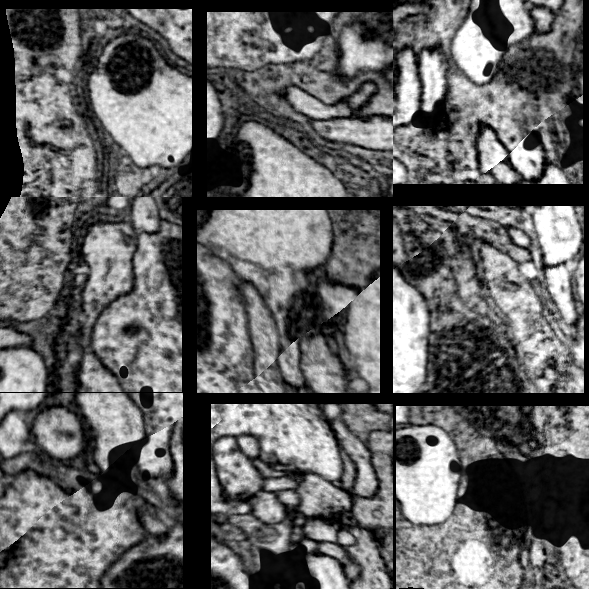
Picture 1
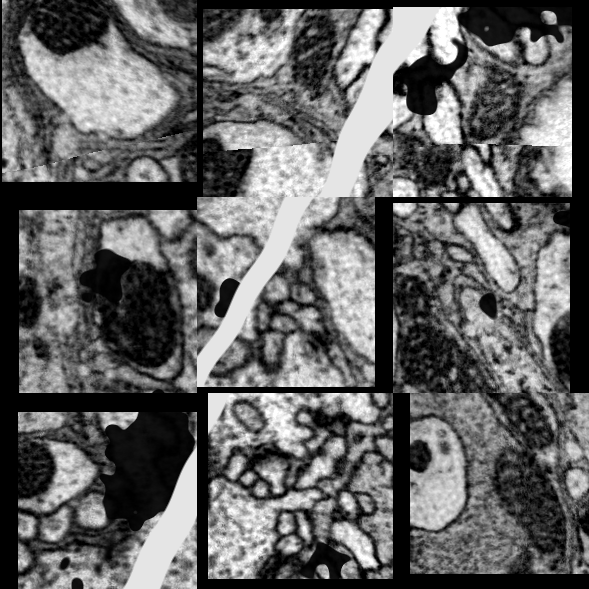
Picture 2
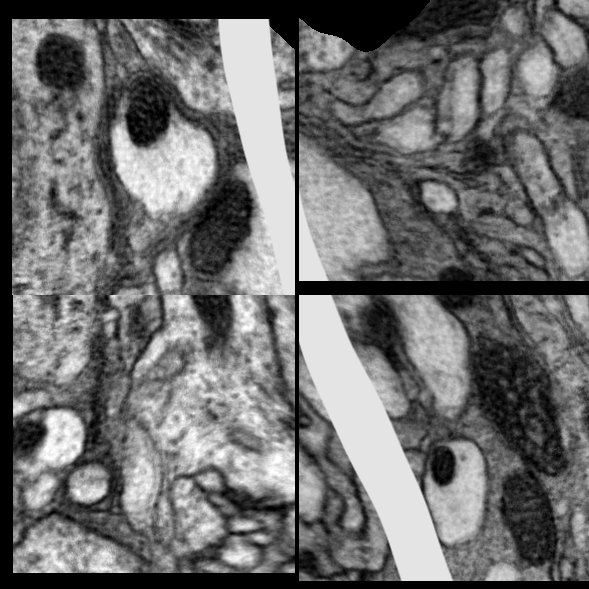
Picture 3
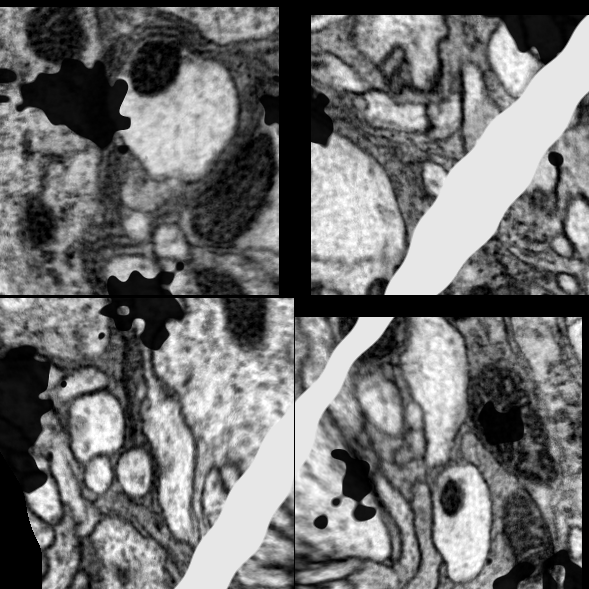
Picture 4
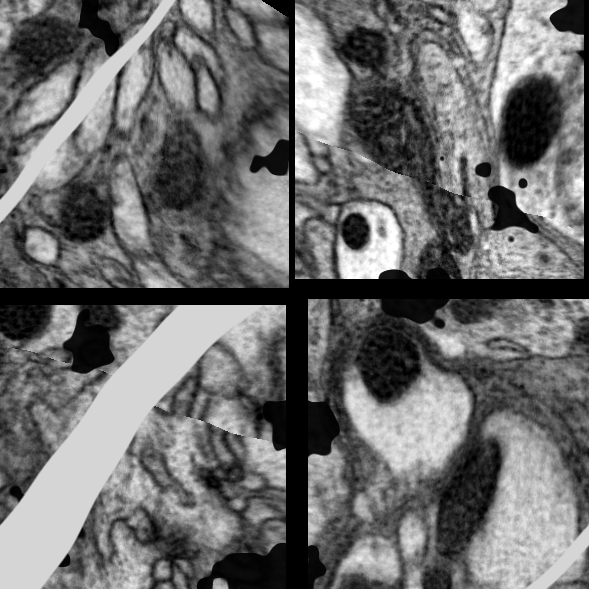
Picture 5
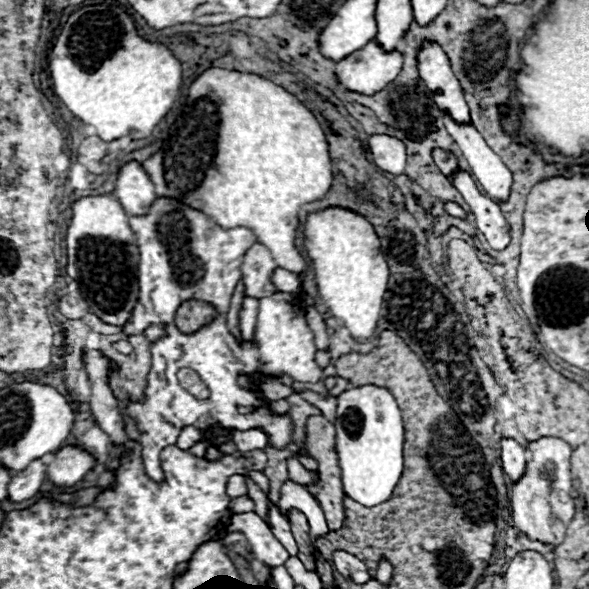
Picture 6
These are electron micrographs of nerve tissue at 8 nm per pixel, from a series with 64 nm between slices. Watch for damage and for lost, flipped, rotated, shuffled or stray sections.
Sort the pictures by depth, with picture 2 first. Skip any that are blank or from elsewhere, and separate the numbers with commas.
2, 6, 5, 3, 1, 4

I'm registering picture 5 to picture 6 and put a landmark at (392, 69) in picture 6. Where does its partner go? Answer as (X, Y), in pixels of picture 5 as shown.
(80, 161)

